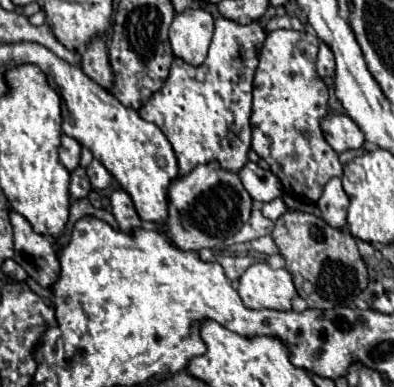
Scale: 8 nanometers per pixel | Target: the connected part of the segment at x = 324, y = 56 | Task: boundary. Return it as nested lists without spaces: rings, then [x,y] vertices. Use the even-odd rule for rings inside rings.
[[[323,43],[319,47],[319,57],[317,57],[317,73],[319,77],[333,77],[335,75],[335,59],[329,47]]]

